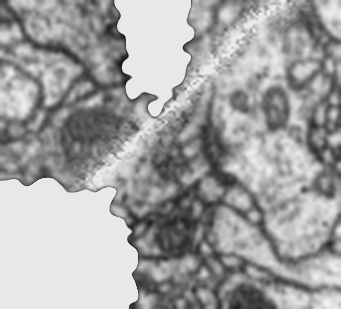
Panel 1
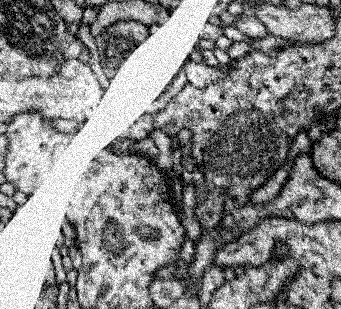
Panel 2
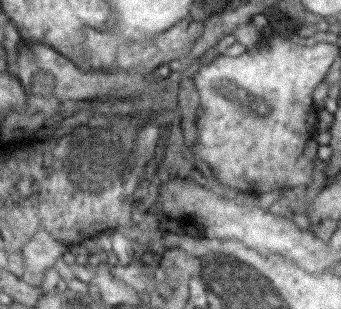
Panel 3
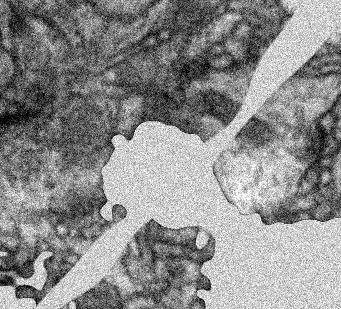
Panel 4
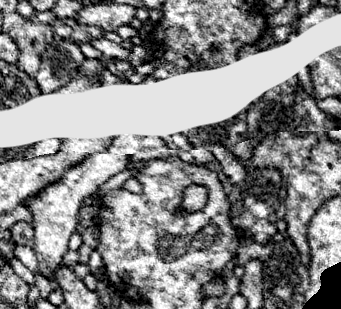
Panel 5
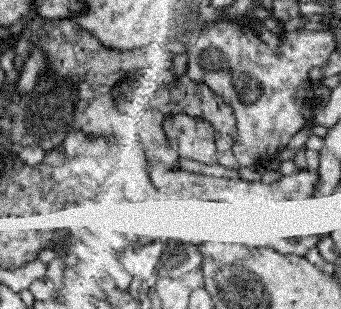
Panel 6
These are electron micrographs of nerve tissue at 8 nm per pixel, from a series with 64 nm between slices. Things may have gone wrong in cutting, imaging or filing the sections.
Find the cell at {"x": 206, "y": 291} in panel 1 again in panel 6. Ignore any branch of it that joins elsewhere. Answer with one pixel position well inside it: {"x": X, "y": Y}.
{"x": 200, "y": 304}

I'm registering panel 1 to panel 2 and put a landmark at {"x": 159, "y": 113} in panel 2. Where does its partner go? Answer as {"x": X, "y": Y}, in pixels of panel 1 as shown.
{"x": 178, "y": 200}

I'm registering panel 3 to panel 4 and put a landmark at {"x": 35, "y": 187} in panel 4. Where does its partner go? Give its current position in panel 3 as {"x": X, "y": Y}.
{"x": 46, "y": 217}

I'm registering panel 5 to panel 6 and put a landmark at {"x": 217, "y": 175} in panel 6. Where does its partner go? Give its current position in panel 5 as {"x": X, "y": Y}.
{"x": 117, "y": 170}

